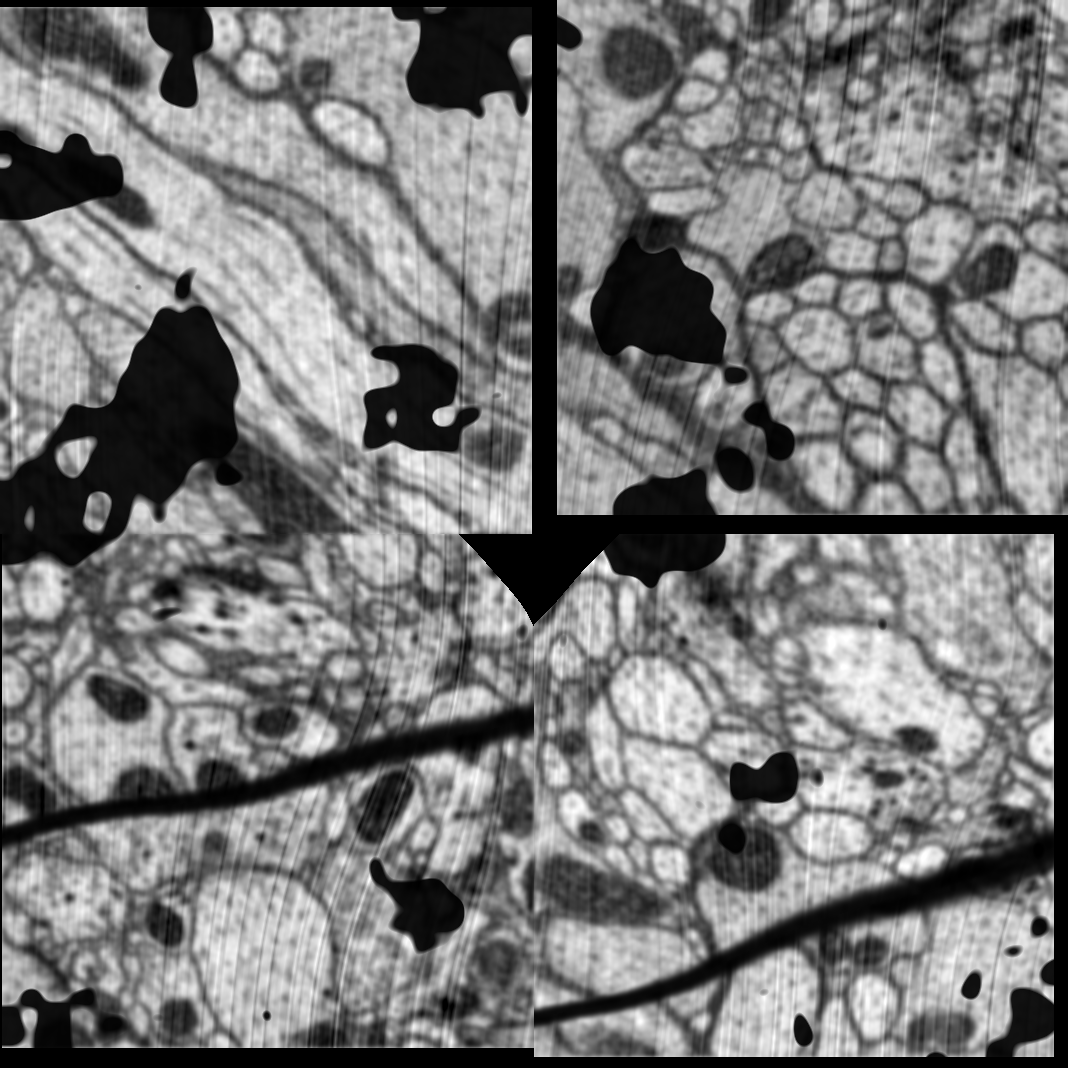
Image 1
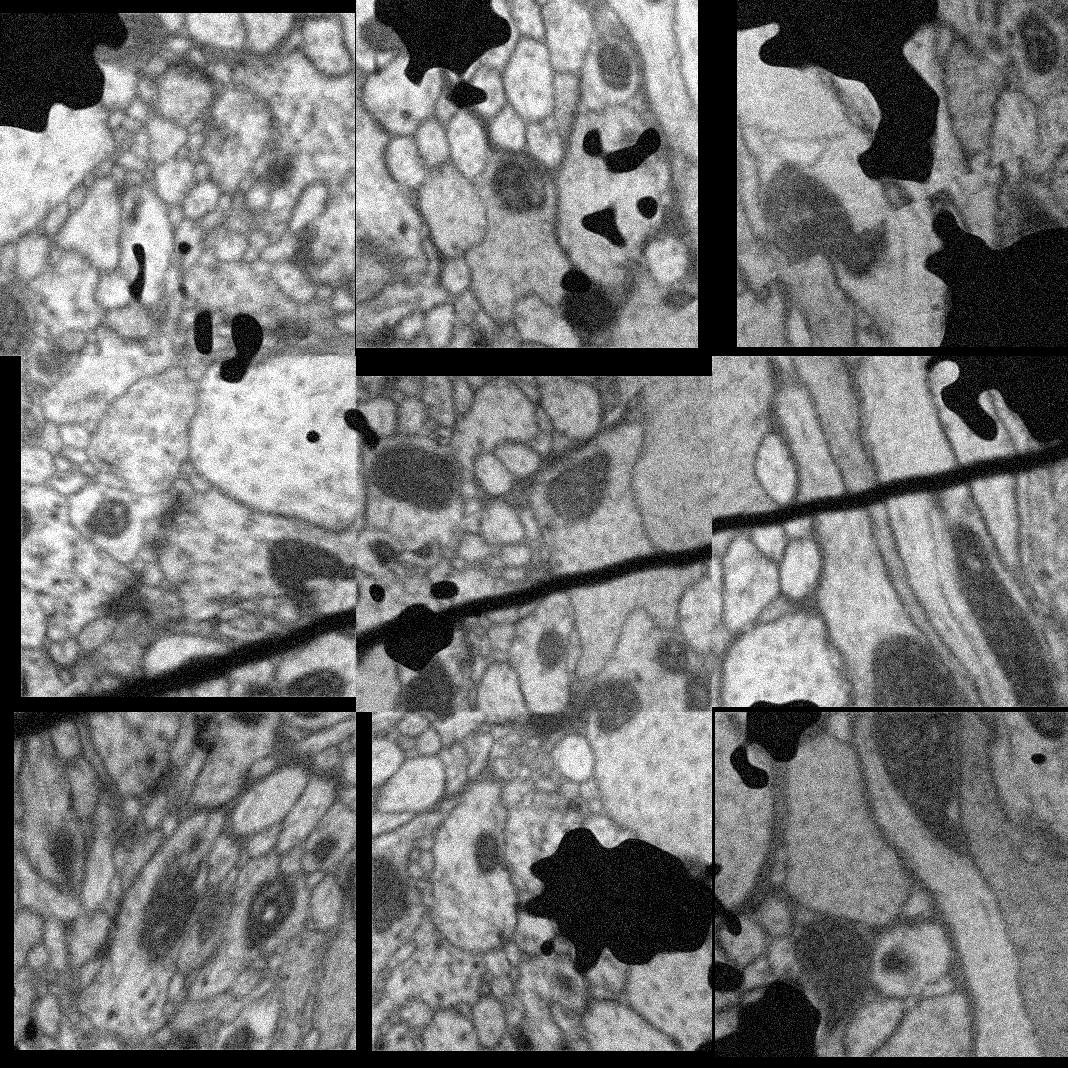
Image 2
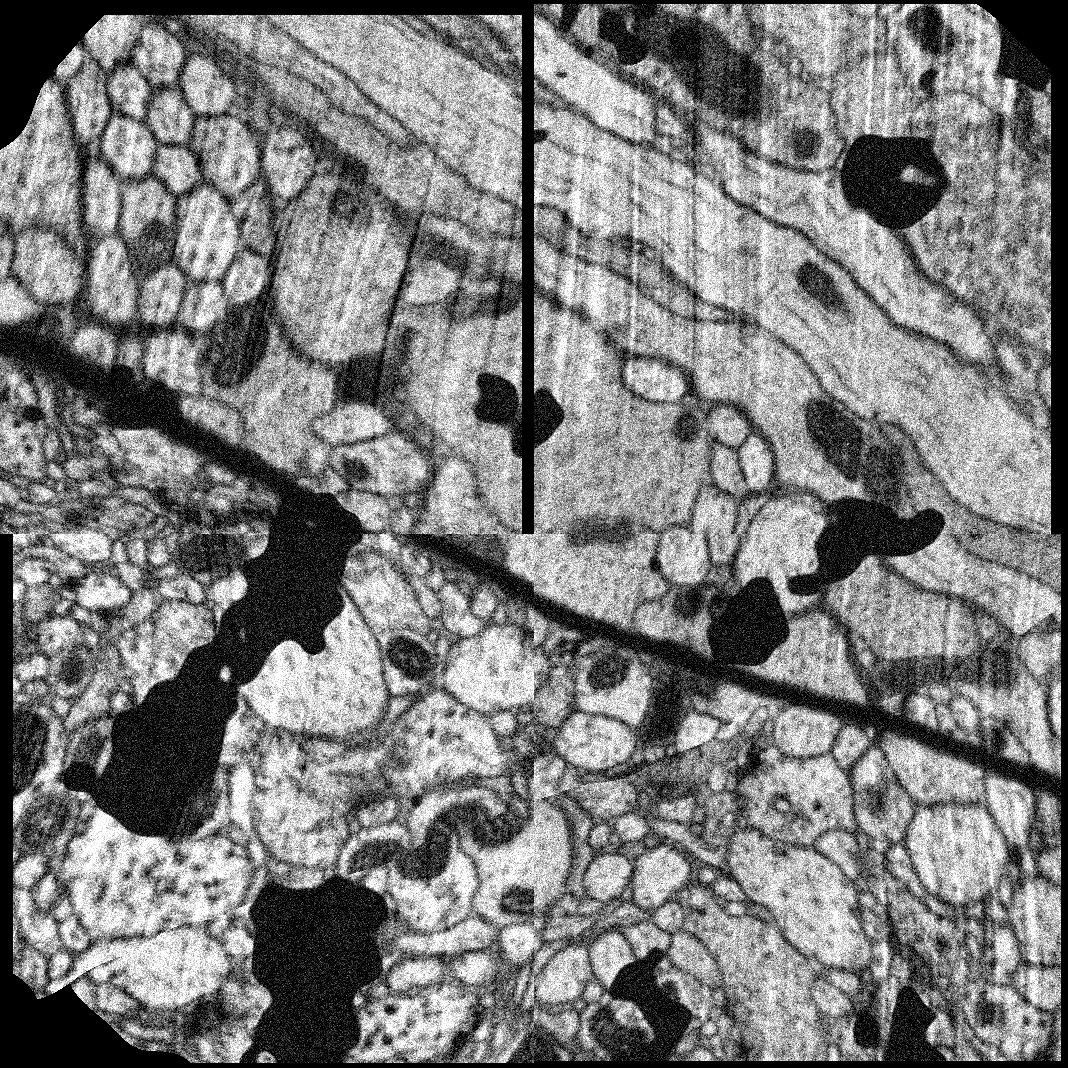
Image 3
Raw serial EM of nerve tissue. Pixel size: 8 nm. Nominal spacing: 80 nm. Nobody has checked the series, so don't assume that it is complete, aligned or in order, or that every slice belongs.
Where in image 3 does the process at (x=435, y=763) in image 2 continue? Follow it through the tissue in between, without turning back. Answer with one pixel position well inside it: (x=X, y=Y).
(x=658, y=871)

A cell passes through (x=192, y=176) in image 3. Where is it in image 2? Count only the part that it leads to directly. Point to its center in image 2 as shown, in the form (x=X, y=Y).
(x=528, y=14)

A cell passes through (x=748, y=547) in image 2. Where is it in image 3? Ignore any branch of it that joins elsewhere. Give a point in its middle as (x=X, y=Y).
(x=714, y=520)

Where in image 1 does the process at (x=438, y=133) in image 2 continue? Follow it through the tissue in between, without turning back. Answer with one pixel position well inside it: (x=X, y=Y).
(x=875, y=223)

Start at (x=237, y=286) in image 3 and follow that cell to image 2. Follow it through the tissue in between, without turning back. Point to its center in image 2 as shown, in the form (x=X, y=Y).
(x=544, y=142)

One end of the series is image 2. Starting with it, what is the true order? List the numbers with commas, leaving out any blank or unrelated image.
2, 1, 3

